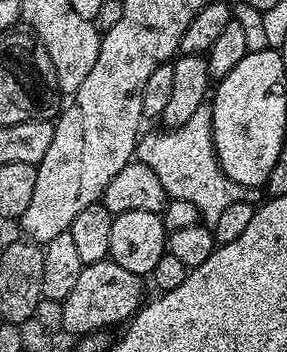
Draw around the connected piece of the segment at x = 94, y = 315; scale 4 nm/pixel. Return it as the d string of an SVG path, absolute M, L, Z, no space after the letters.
M112 259L82 265L71 295L67 295L67 299L61 302L64 328L74 329L77 335L84 335L109 327L105 325L128 322L143 304L141 296L144 295L145 289L141 286L141 281L142 278L138 274L119 267L119 263Z

